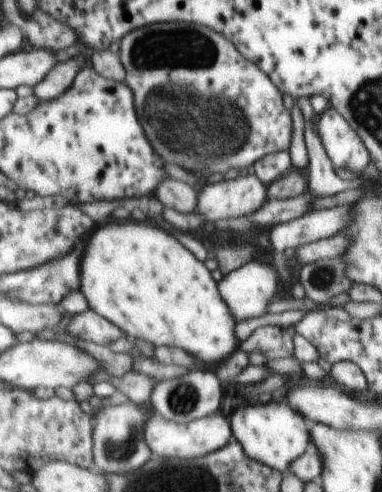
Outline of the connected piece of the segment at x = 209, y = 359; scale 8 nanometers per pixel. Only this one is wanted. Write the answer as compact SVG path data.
M135 220L135 222L123 222L123 224L109 224L109 226L103 226L101 230L97 230L91 236L89 244L87 244L87 250L85 250L85 256L83 256L83 264L81 264L80 291L87 298L90 308L119 326L127 338L139 338L153 344L155 347L172 345L177 348L183 348L183 350L187 350L189 354L193 354L197 358L198 367L209 368L217 366L220 360L227 360L229 356L233 356L237 352L237 348L242 344L241 340L237 338L237 332L235 332L238 323L237 318L235 318L234 314L231 314L230 306L227 306L227 301L223 298L222 291L219 290L219 283L213 278L213 274L210 271L211 266L212 264L208 261L199 260L175 236L171 236L169 232L161 228L150 226L147 222L141 224L141 222Z

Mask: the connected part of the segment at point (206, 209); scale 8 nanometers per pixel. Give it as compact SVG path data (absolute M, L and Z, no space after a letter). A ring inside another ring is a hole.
M240 172L235 178L222 180L204 188L199 195L199 213L205 214L211 222L223 220L223 218L238 218L250 214L255 214L259 208L263 208L266 203L268 186L263 184L259 178L253 174Z

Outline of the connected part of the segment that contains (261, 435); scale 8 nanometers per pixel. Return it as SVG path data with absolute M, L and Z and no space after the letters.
M269 402L237 408L229 419L233 434L242 442L247 456L280 470L285 475L291 470L291 464L313 447L311 429L307 426L305 418L306 415L299 414L299 411L287 402Z

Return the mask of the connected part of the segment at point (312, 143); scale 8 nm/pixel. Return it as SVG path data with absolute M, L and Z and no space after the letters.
M306 122L305 132L303 133L305 144L307 144L307 154L309 154L309 189L308 191L317 196L325 198L335 196L347 188L353 188L349 180L343 180L333 166L331 158L323 146L323 141L317 132L317 122Z

